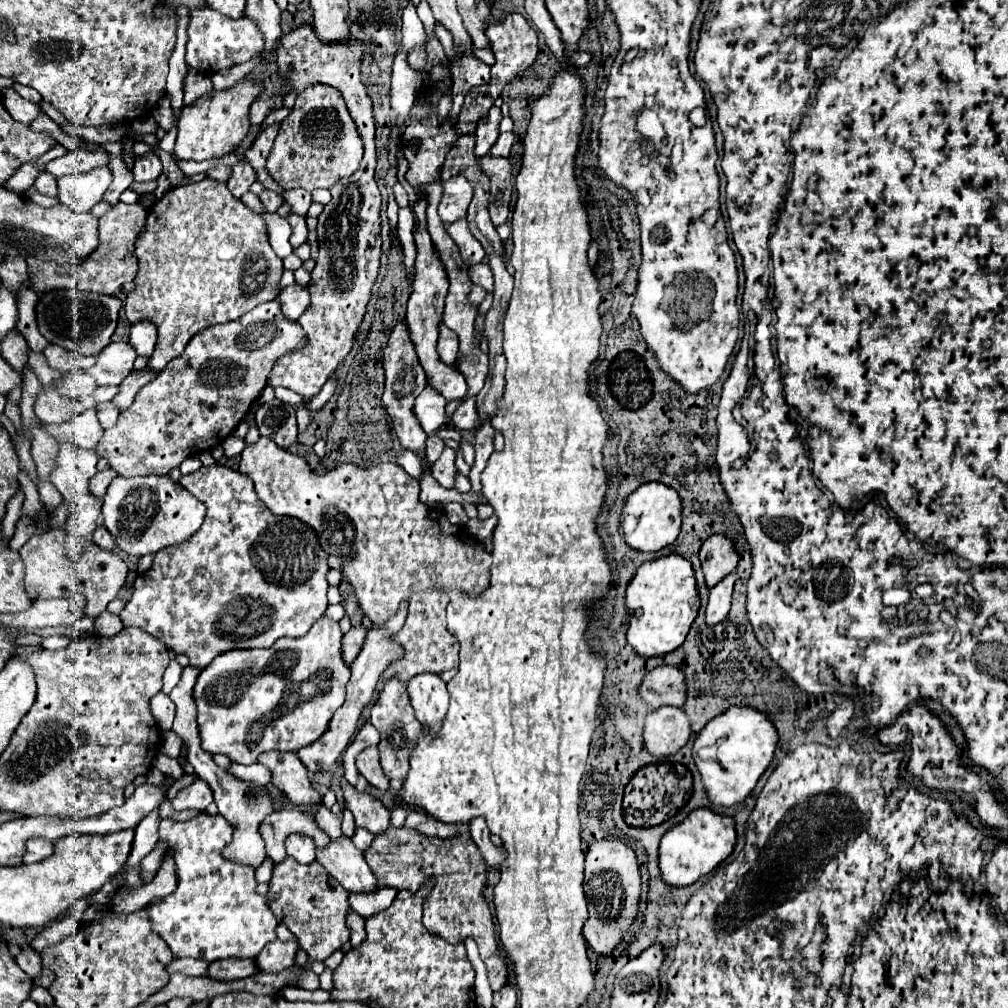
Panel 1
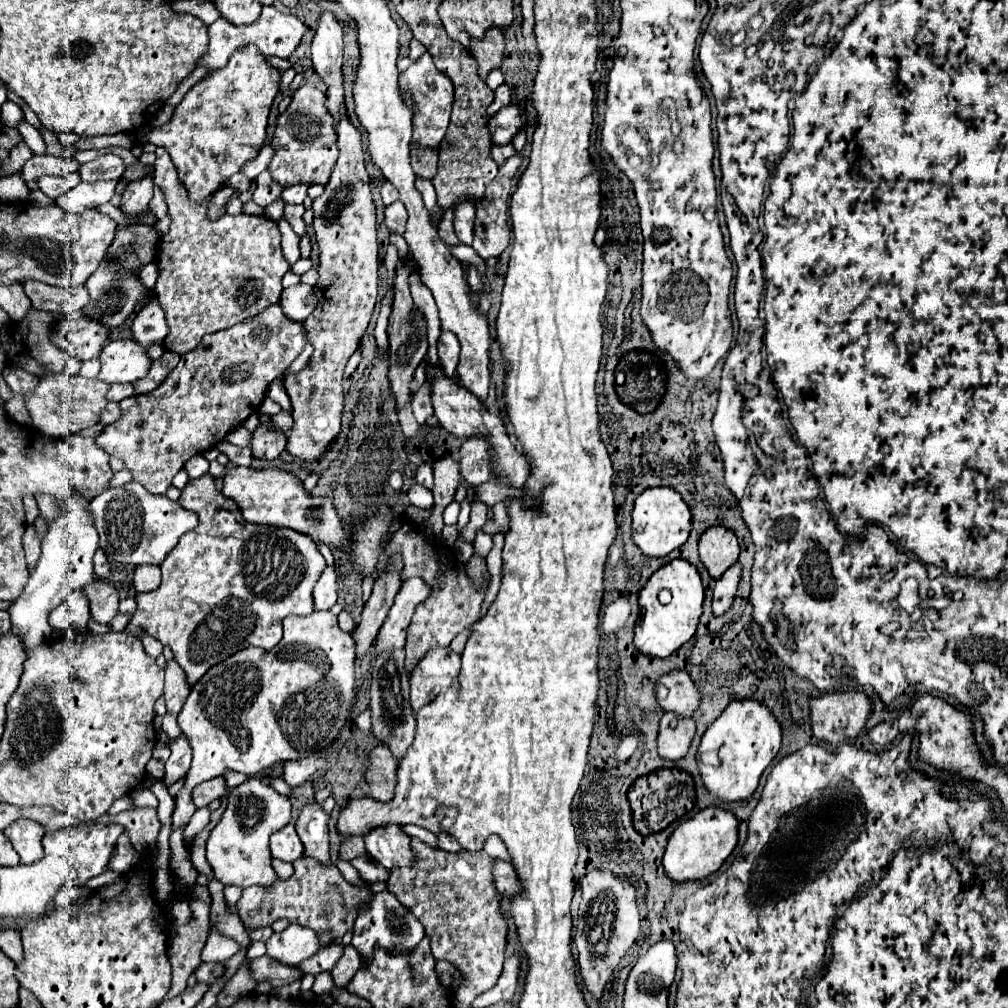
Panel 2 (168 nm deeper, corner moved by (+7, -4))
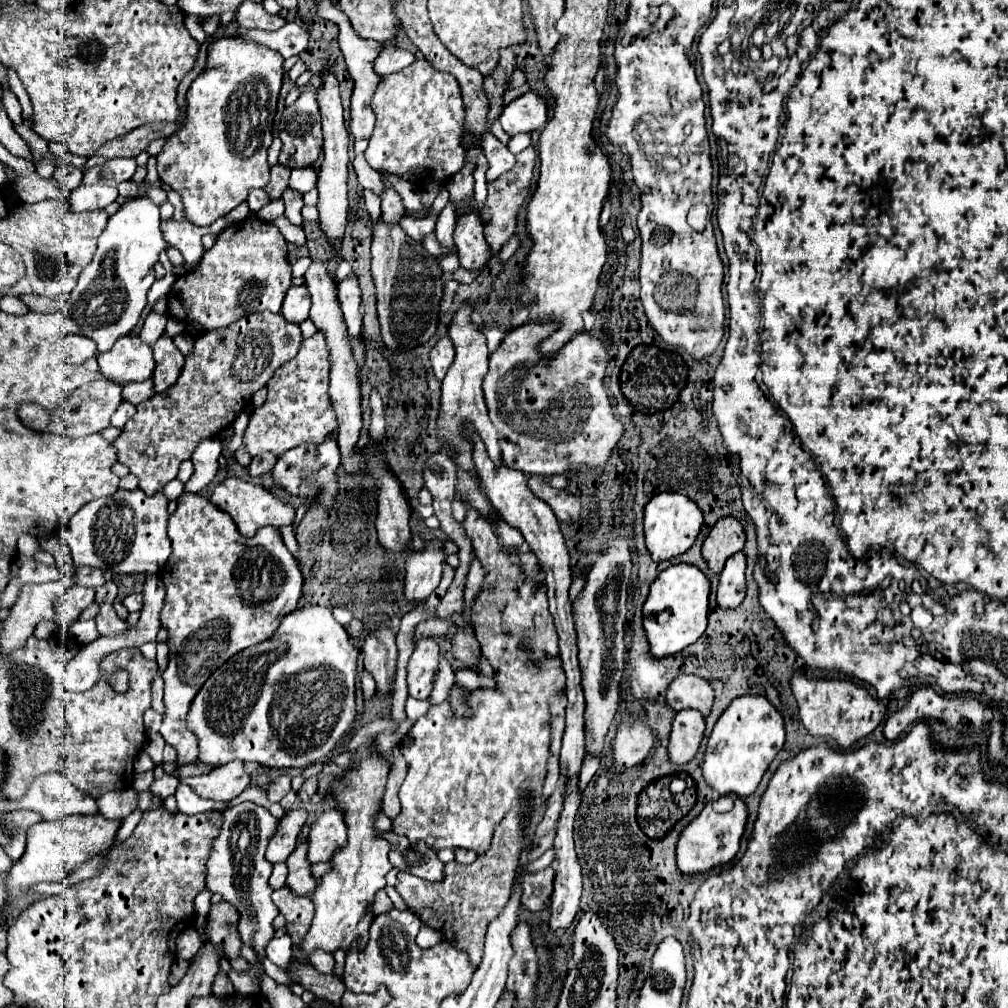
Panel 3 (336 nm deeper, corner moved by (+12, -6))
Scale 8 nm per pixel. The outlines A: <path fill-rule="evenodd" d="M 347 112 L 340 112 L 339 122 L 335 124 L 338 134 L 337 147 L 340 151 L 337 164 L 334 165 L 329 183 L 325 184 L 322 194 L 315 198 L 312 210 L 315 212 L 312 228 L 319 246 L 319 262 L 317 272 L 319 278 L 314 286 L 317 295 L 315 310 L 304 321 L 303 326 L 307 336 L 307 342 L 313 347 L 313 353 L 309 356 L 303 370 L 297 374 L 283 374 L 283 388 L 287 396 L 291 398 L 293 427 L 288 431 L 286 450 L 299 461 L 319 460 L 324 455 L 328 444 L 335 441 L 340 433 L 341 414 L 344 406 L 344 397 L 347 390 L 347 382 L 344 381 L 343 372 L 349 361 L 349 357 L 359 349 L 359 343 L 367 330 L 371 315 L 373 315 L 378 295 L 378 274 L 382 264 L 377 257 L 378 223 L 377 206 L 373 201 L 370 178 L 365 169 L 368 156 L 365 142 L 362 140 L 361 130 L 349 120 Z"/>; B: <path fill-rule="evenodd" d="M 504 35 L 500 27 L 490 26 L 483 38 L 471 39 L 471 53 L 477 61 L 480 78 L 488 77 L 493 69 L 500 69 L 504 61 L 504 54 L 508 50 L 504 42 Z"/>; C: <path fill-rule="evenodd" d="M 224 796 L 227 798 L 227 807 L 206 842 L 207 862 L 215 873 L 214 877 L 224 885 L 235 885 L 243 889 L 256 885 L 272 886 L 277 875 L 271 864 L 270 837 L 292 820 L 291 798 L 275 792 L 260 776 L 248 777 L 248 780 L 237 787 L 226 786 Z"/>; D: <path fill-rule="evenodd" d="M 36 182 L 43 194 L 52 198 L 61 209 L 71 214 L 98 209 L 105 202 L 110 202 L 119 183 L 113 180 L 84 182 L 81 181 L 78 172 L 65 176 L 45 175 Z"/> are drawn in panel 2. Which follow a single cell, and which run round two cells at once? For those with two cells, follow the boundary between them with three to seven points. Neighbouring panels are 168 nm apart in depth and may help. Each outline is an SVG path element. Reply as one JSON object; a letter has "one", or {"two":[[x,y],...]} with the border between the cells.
{"A":"one","B":"one","C":"one","D":{"two":[[80,181],[67,191],[54,200]]}}

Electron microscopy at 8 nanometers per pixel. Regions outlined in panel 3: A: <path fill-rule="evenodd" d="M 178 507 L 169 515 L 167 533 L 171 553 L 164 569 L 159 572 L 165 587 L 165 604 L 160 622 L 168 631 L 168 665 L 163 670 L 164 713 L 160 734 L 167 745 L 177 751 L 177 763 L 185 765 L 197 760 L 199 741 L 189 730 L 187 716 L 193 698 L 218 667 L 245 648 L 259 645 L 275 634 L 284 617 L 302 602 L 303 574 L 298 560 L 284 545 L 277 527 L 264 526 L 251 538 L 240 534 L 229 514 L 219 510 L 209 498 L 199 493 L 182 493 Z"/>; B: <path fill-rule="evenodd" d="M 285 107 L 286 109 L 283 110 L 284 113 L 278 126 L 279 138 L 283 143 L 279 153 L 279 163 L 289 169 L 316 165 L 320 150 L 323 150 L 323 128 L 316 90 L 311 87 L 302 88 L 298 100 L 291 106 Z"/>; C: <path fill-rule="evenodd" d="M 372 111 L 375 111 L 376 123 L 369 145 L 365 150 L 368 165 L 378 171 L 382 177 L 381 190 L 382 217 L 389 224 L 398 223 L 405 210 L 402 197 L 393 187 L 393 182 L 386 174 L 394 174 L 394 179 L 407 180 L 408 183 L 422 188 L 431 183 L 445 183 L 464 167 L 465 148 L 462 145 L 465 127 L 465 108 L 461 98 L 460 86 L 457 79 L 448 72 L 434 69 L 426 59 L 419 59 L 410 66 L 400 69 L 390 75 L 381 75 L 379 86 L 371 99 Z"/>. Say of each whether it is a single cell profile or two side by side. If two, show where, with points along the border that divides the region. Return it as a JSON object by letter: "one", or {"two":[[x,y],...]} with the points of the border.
{"A":"one","B":"one","C":"one"}

